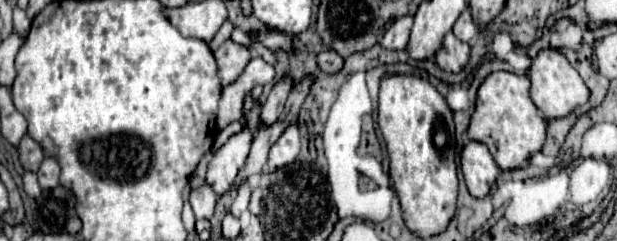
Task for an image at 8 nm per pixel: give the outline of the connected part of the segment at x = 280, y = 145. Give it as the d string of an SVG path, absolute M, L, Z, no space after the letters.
M292 123L282 133L282 137L272 145L266 171L278 171L282 167L288 167L290 163L296 161L298 153L300 153L300 133L298 133L298 127Z

